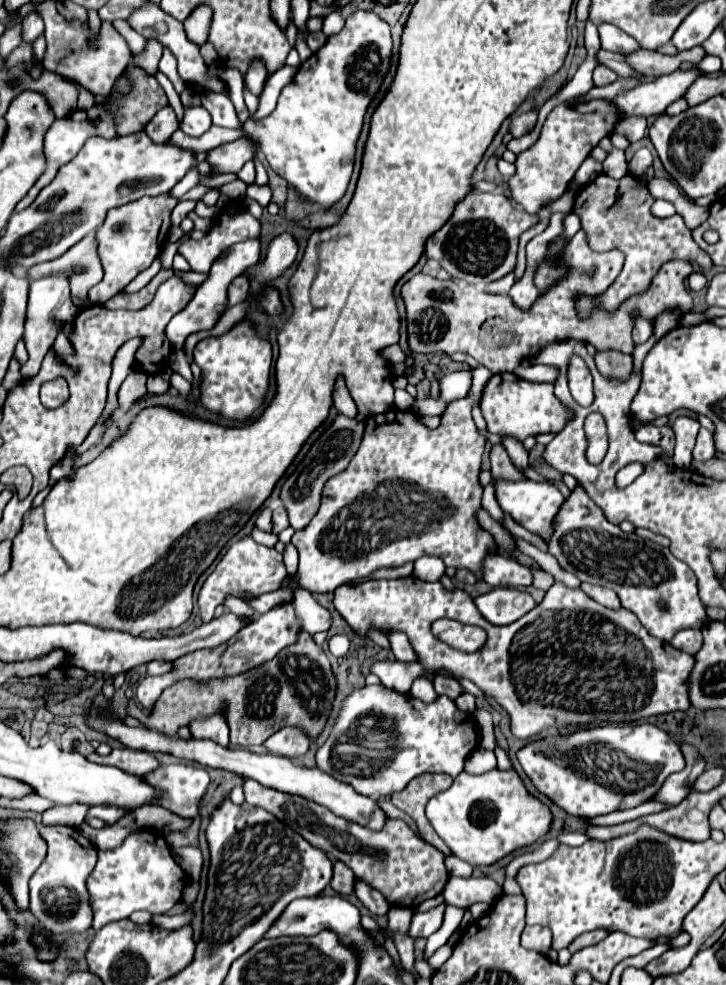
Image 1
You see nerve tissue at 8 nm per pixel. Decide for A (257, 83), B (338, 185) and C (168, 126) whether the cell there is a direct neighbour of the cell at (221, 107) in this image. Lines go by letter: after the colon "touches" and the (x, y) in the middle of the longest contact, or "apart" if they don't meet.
A: apart
B: touches (228, 128)
C: apart

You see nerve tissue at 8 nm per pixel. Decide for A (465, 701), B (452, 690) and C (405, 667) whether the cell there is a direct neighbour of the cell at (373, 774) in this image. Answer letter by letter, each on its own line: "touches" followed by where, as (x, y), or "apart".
A: touches (461, 710)
B: touches (447, 697)
C: touches (393, 689)

